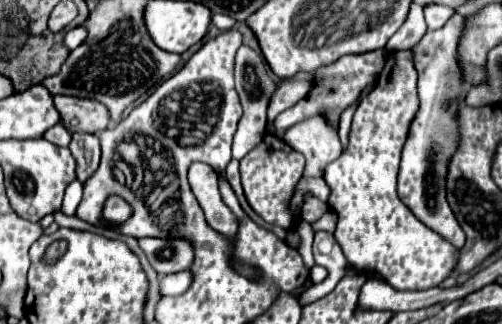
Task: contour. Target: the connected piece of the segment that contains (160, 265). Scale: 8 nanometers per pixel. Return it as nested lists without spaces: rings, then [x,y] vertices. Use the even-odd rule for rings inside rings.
[[[142,238],[138,246],[144,250],[150,266],[160,274],[174,274],[180,270],[188,270],[192,260],[192,248],[186,240],[158,240],[158,238]]]

